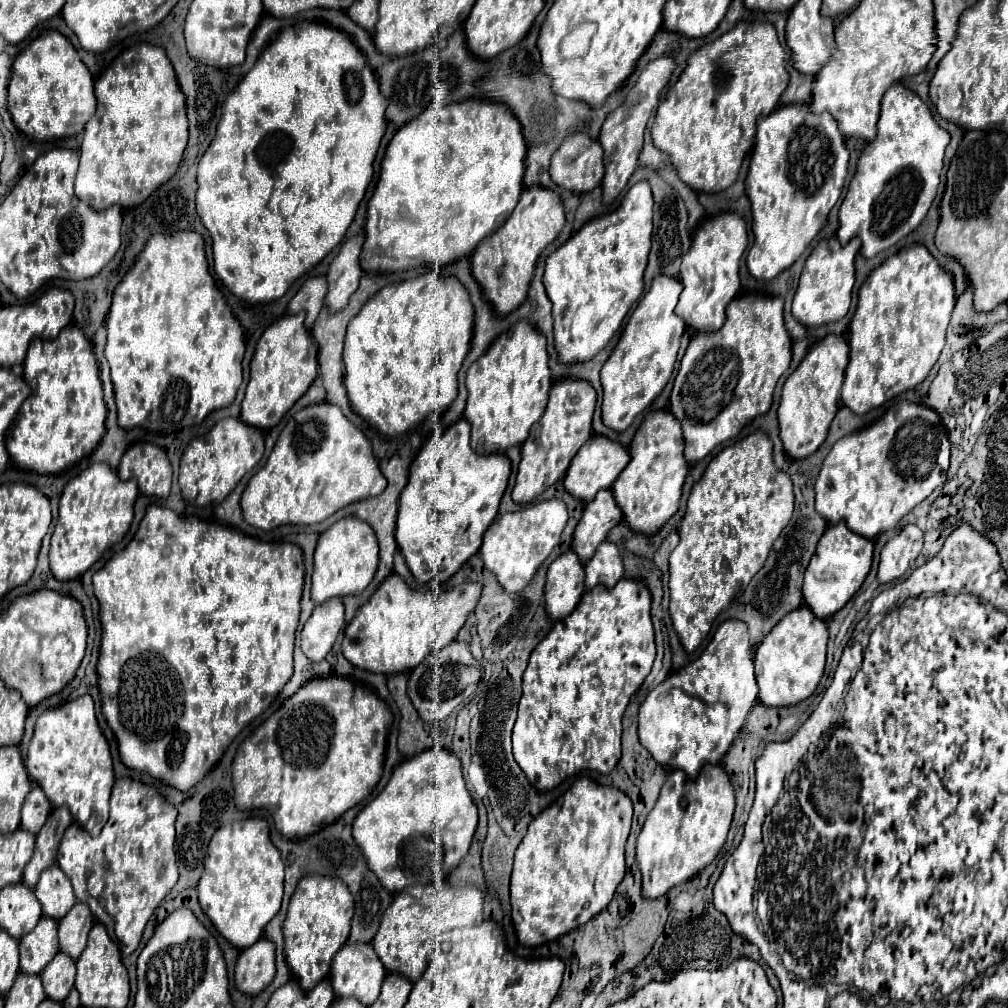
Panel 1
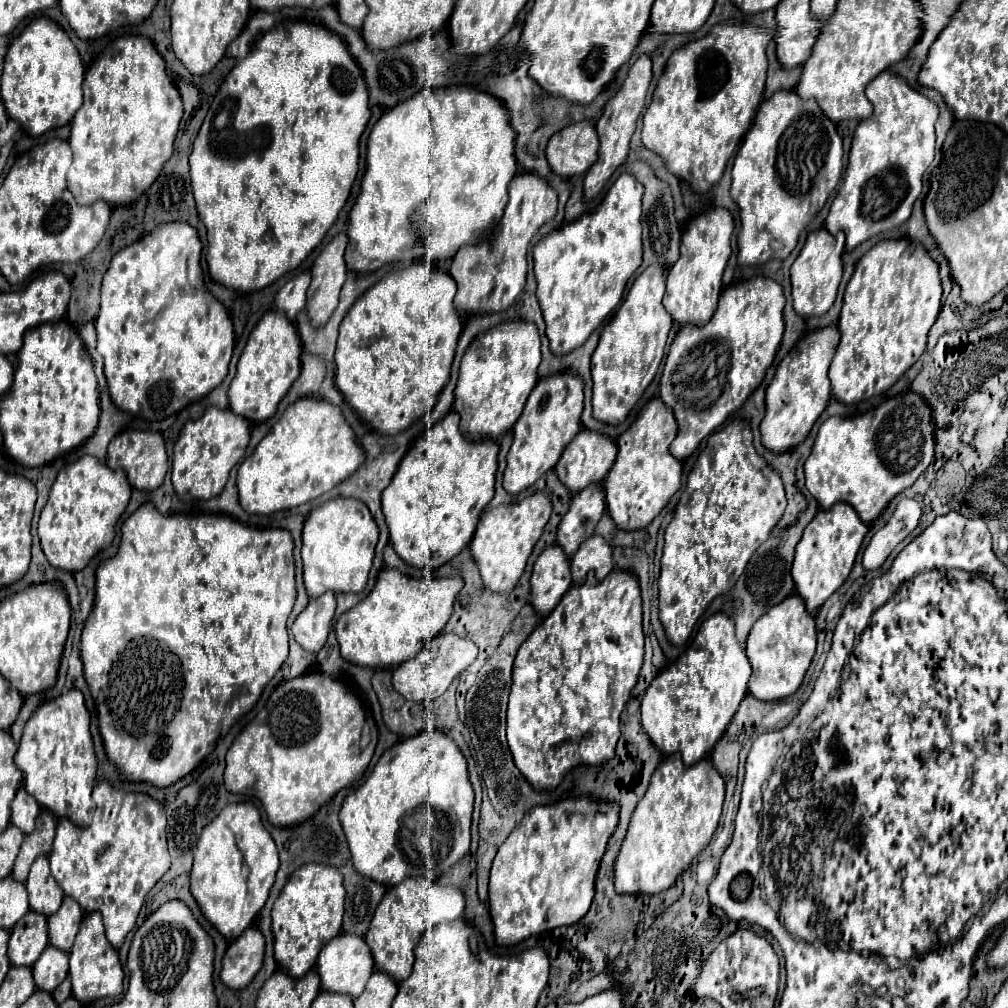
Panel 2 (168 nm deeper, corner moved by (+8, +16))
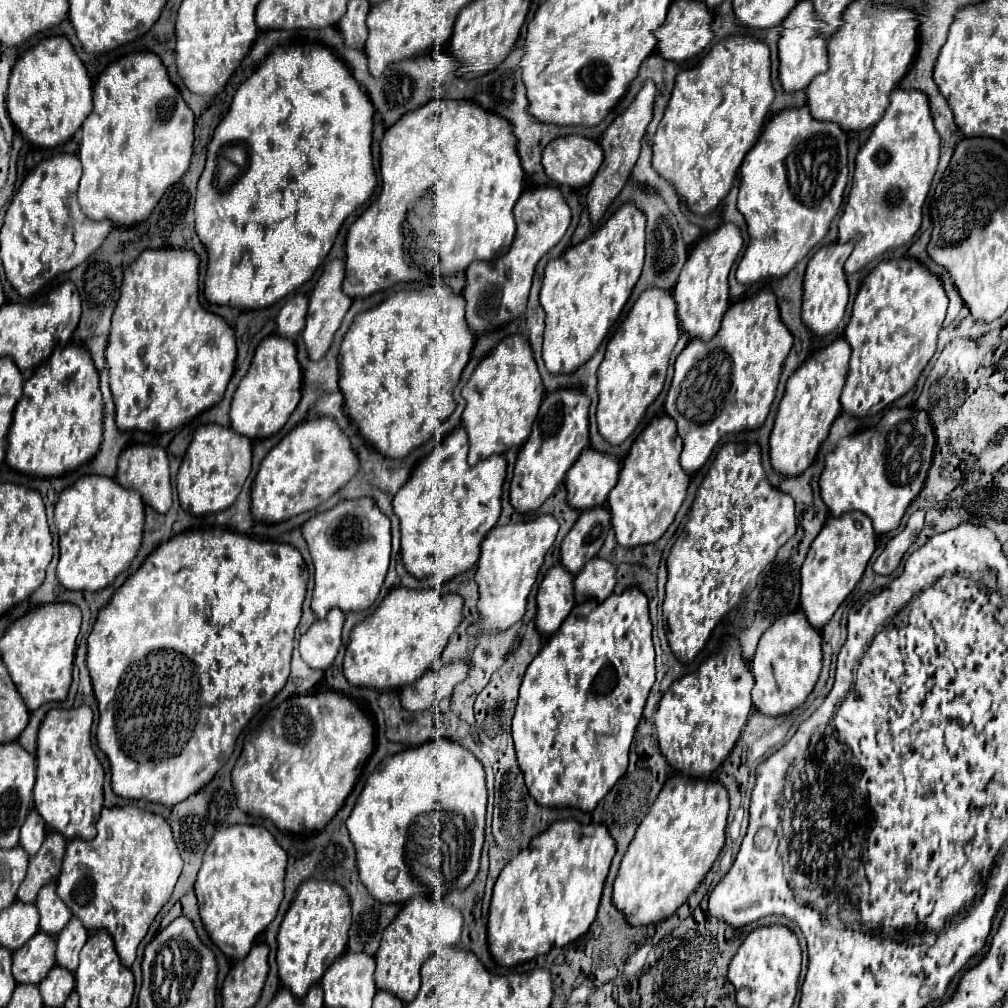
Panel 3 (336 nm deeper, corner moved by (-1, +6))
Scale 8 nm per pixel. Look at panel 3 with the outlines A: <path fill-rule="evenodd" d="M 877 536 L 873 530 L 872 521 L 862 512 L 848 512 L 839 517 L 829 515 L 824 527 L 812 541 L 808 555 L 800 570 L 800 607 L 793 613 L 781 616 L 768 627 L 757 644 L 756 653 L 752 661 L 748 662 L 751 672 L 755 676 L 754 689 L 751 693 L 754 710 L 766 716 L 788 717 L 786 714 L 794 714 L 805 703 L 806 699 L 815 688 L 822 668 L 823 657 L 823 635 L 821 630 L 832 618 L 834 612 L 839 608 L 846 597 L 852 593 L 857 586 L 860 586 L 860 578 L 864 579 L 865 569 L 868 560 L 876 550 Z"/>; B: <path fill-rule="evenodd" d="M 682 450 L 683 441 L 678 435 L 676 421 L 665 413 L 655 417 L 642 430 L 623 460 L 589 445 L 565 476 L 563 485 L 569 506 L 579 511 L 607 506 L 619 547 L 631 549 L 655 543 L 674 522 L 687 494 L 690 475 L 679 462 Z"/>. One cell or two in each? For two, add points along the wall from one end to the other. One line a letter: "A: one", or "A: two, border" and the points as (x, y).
A: two, border (799, 609), (803, 612), (806, 619), (820, 631)
B: two, border (622, 460), (620, 462), (618, 479), (609, 491), (606, 505)

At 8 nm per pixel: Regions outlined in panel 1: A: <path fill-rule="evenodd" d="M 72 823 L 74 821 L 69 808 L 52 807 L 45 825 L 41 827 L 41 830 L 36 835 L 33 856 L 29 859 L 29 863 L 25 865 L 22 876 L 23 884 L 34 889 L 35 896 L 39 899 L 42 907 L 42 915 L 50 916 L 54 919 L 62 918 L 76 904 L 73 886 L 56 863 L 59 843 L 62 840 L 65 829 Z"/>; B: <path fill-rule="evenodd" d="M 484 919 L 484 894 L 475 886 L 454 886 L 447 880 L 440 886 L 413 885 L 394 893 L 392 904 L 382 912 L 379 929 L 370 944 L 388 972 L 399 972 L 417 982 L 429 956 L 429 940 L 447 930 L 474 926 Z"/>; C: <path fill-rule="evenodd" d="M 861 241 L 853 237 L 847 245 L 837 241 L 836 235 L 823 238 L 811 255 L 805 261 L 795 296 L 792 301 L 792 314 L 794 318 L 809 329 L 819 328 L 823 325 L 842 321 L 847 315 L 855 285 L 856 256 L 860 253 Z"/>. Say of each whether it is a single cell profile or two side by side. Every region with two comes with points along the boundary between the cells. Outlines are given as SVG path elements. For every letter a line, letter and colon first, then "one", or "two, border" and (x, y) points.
A: two, border (55, 863), (49, 865), (40, 874), (33, 886), (34, 888)
B: one
C: one

